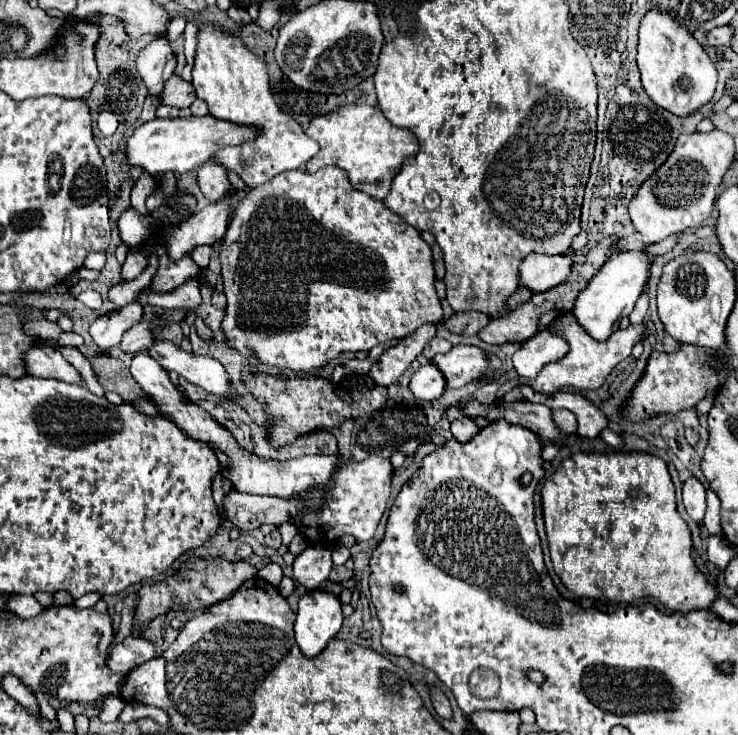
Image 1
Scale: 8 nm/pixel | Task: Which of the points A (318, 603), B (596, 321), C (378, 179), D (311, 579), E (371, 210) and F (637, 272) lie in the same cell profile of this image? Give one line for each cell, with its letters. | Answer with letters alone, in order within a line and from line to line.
A
B F
C
D
E

